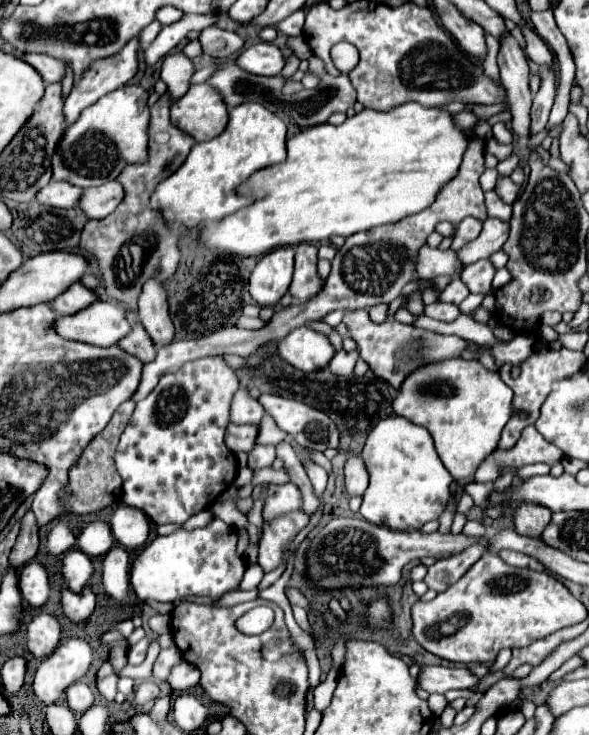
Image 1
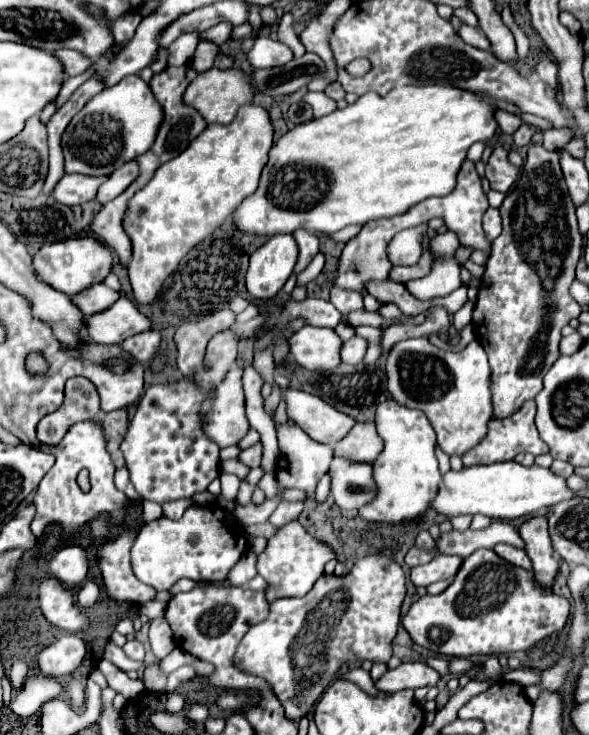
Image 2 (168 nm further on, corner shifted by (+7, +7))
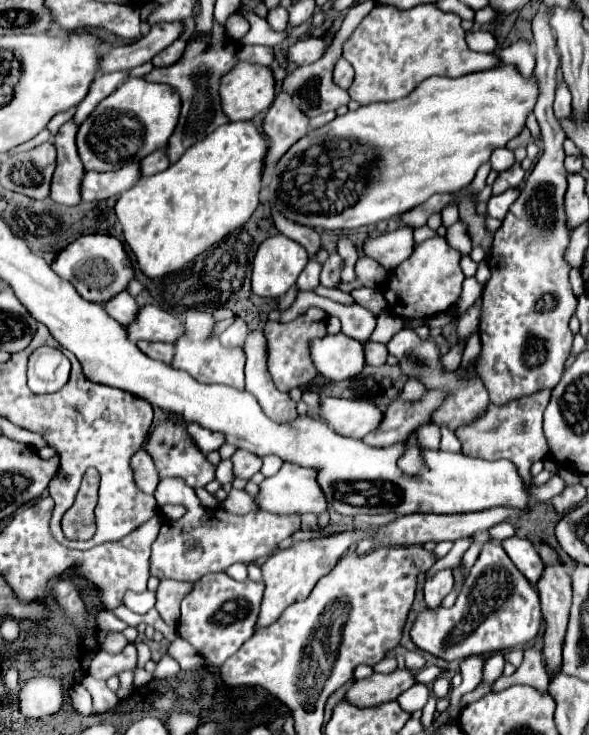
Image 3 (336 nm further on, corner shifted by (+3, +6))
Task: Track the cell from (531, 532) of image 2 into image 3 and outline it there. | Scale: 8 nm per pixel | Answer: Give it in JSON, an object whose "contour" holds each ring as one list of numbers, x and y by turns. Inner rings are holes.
{"contour":[[549,545,539,547,539,555,545,561,545,571,537,583,539,599,541,599,541,611,545,617,545,633,543,633,543,663,549,671,549,679,555,677,561,669,561,649,565,641,565,631,567,631,567,621,569,621,569,609,571,609,571,577,567,575,565,567,561,565,557,553]]}

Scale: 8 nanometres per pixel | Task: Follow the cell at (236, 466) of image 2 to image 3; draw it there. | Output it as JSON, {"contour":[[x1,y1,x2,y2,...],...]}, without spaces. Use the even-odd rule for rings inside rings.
{"contour":[[221,461,215,469,215,475,217,475,215,479,219,483,231,483,233,481,233,465,229,461]]}

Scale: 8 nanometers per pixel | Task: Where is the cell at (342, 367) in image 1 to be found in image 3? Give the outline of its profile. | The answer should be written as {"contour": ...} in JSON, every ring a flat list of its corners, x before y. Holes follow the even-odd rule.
{"contour":[[365,343,365,359,367,359,367,365,373,365,373,367,379,367,379,365,385,365,387,361,387,347,383,343]]}

